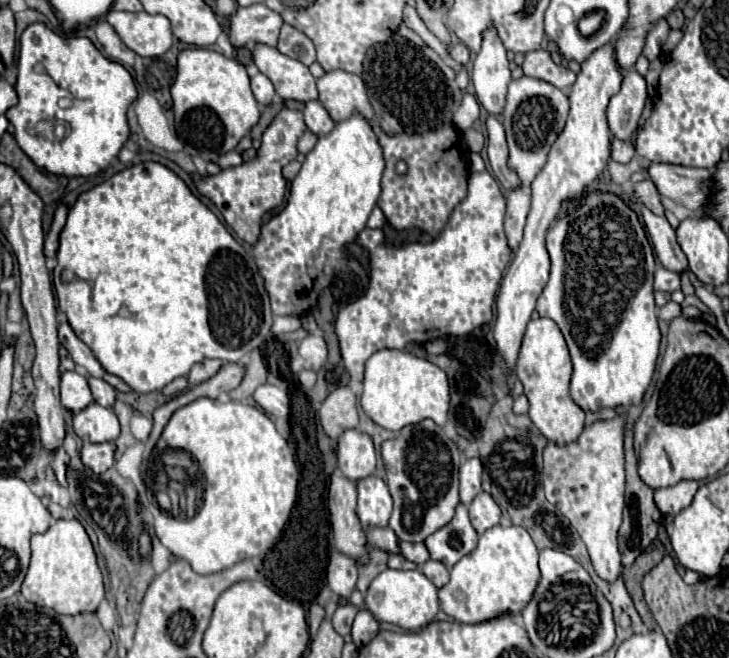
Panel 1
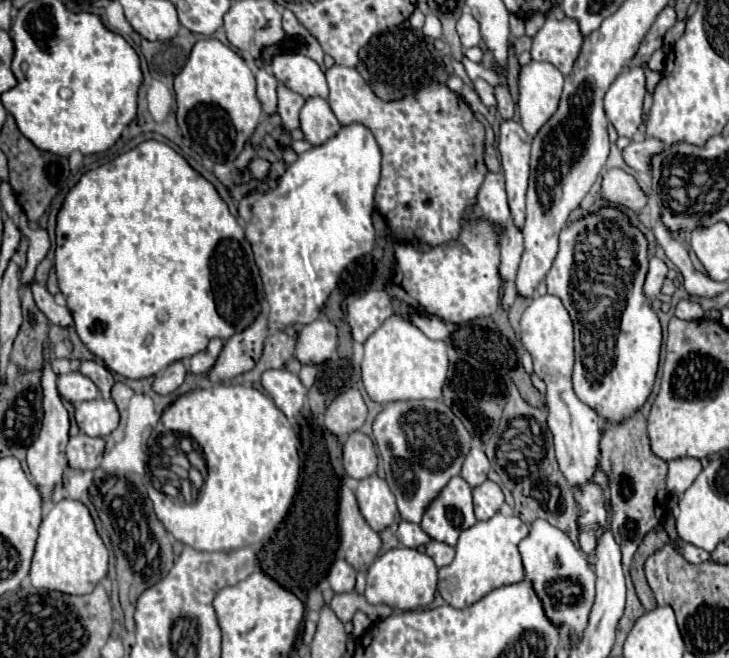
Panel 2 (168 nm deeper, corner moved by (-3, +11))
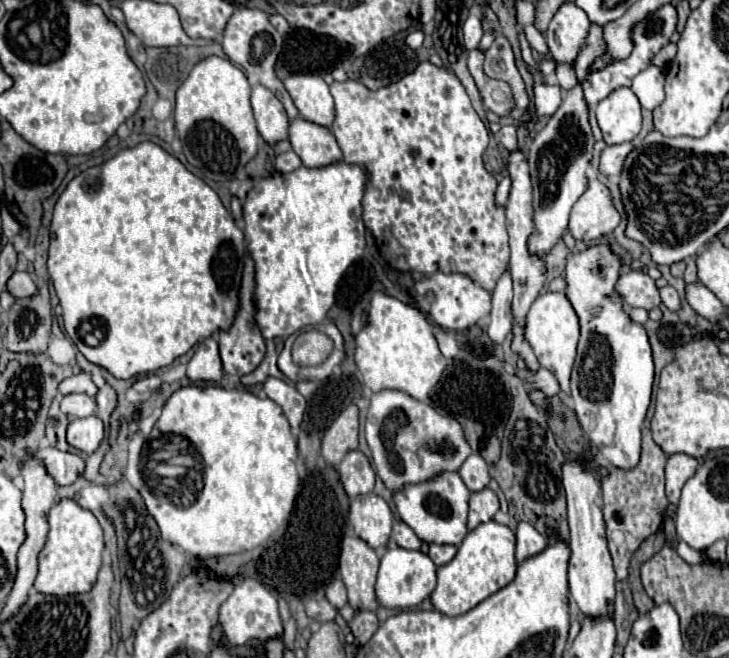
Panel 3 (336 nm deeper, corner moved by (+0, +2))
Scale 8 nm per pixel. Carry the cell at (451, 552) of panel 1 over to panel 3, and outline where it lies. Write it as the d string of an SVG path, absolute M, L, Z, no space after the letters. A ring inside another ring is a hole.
M443 473L433 481L405 487L401 493L395 493L395 503L401 519L417 533L417 537L425 543L441 543L441 545L461 545L467 535L467 503L469 489L461 481L459 473Z

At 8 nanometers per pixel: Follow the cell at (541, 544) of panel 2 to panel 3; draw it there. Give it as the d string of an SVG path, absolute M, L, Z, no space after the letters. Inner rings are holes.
M519 523L515 535L517 535L517 553L515 553L517 563L521 563L521 561L525 561L525 559L529 559L529 557L539 555L539 553L545 551L547 545L549 545L549 539L547 539L545 535L541 535L541 533L539 533L533 525L529 525L529 523Z

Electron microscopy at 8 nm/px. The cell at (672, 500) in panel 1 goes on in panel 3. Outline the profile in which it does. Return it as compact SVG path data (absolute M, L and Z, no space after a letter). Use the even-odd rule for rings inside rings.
M677 453L667 459L665 465L665 477L667 477L667 499L669 503L677 505L679 495L687 479L691 479L697 471L697 459L685 457L683 453Z

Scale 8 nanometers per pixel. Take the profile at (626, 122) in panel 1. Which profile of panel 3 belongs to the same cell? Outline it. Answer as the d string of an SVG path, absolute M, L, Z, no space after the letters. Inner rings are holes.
M619 87L597 105L597 121L607 145L633 141L641 131L639 99L629 87Z

